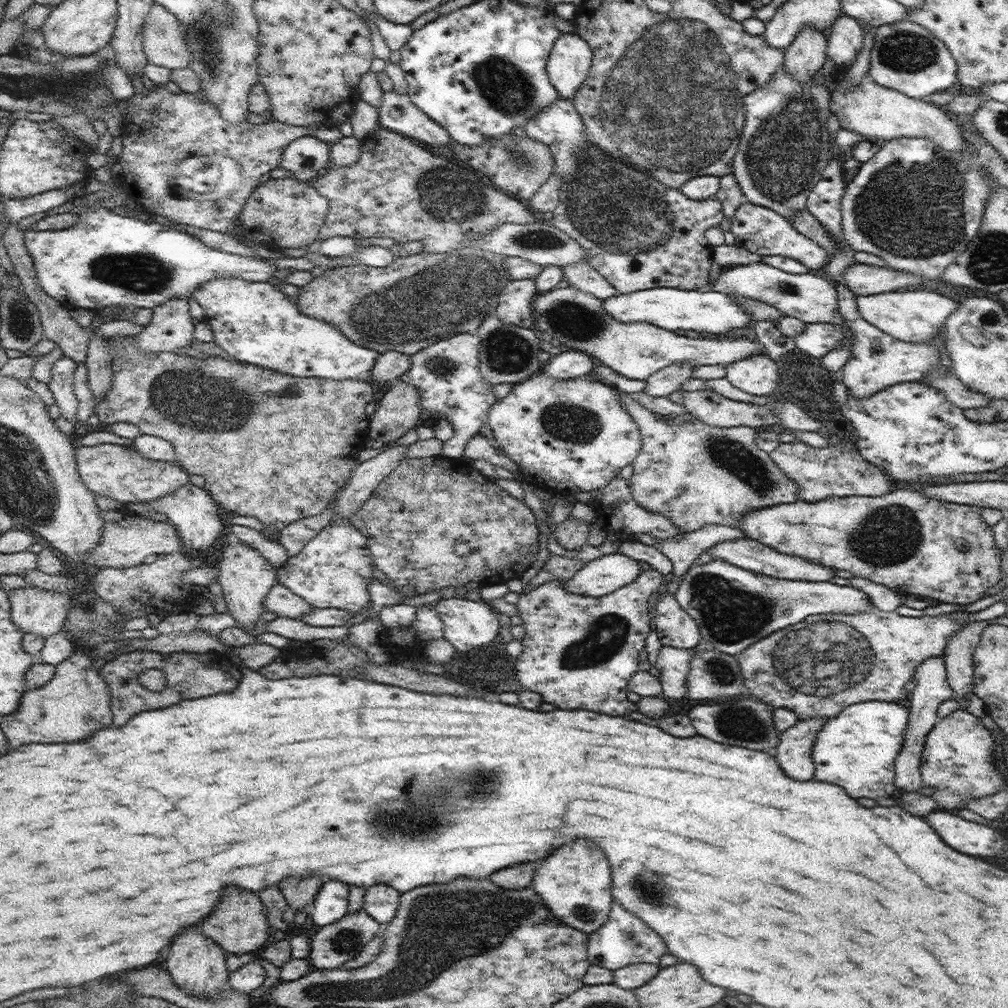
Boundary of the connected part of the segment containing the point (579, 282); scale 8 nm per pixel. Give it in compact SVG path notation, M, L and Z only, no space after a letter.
M575 262L571 266L565 266L563 268L563 280L567 280L567 288L589 292L595 298L599 298L601 302L605 298L619 294L595 268L591 268L585 262Z

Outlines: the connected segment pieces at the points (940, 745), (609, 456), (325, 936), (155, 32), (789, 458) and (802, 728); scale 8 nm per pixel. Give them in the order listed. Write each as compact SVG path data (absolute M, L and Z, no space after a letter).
M955 710L929 730L921 752L919 772L923 786L933 790L931 796L939 810L961 810L961 806L971 798L983 798L1007 790L1007 780L995 766L993 748L995 744L989 730L967 710Z
M539 370L527 380L513 384L511 392L489 408L485 426L491 428L491 434L499 450L503 450L503 456L511 458L519 466L523 480L539 486L541 490L549 490L549 494L567 496L601 490L607 486L607 482L617 478L621 468L631 464L641 450L641 434L633 418L621 406L619 390L601 384L593 374L557 380Z
M357 910L355 914L347 914L341 920L317 930L317 934L311 938L311 954L307 956L307 960L315 970L337 970L347 960L357 958L357 954L377 936L377 932L379 924L365 910Z
M153 4L153 10L147 16L145 52L149 56L149 64L155 66L169 70L191 66L191 52L185 42L185 30L181 28L181 22L161 4Z
M843 440L841 446L811 448L803 442L781 444L769 458L783 470L787 478L797 482L799 500L803 502L821 502L825 498L877 498L889 492L889 480L879 466L871 466L857 454L857 446L851 440Z
M809 718L801 720L795 726L787 728L779 734L779 746L773 750L773 758L785 776L793 780L813 780L815 764L811 758L811 750L817 738L817 732L829 718Z

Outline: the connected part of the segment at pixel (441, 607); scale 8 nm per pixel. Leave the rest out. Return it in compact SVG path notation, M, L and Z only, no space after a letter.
M453 596L449 600L435 602L435 612L439 614L439 620L443 622L443 638L453 646L455 652L457 650L459 652L475 650L479 646L493 642L499 636L499 632L497 632L497 628L501 626L499 614L483 600L471 602L471 600L465 600L463 596Z

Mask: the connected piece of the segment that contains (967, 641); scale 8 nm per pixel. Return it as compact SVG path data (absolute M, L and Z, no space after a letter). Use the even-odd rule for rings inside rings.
M967 622L961 630L957 630L943 650L943 666L947 674L949 690L967 702L967 696L973 694L973 650L981 640L981 632L989 626L985 622Z

